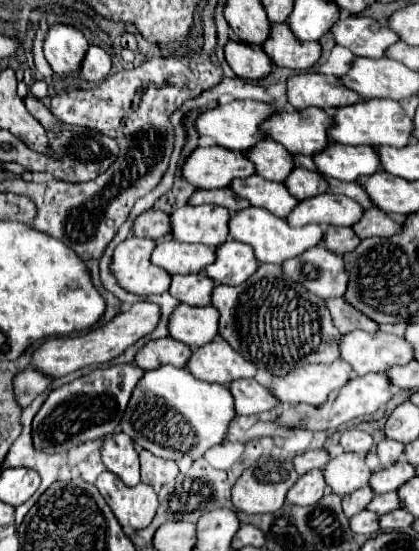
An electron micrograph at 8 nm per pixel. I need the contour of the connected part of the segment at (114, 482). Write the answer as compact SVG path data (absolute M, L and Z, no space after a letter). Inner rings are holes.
M103 471L95 487L115 513L121 527L131 527L135 531L145 529L157 511L157 495L153 487L139 483L137 487L125 487L117 475L111 471Z

